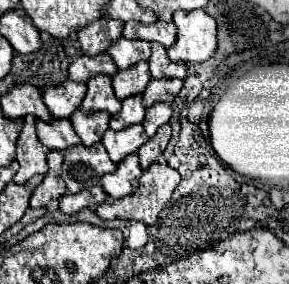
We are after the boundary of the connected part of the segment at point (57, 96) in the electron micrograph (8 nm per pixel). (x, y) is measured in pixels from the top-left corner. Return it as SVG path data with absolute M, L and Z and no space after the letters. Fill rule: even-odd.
M67 80L57 86L47 86L43 92L43 100L53 118L69 118L79 108L85 92L85 84Z

